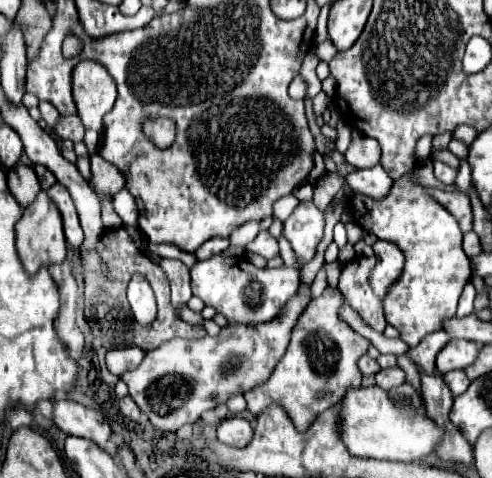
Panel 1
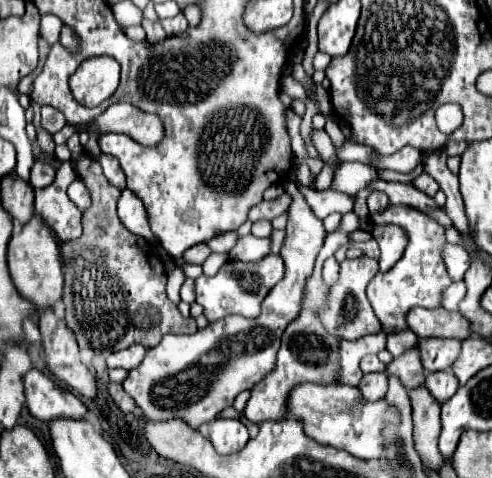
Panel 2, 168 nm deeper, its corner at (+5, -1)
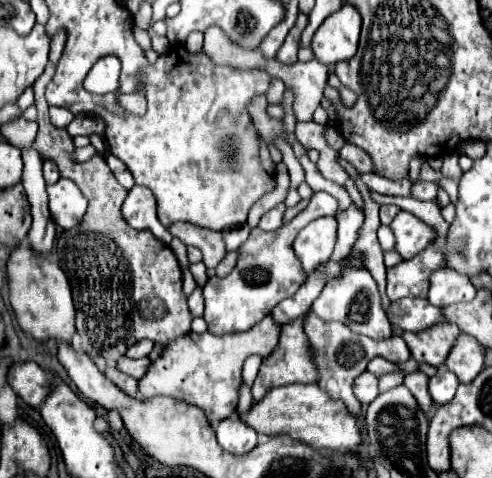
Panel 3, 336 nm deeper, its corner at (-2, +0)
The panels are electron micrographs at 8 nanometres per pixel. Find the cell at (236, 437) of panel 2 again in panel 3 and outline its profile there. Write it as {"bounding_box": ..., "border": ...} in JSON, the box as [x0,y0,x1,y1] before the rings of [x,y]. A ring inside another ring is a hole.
{"bounding_box":[216,415,258,455],"border":[[[236,415],[220,421],[216,429],[216,437],[218,437],[220,447],[234,455],[248,453],[250,449],[258,445],[258,433]]]}

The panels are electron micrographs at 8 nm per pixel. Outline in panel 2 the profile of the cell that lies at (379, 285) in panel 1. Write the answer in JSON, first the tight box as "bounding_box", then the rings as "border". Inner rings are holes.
{"bounding_box":[371,224,407,272],"border":[[[375,224],[371,234],[375,236],[375,240],[379,242],[379,248],[381,248],[379,270],[387,272],[403,256],[403,250],[407,244],[405,230],[397,228],[397,226],[389,226],[389,224]]]}

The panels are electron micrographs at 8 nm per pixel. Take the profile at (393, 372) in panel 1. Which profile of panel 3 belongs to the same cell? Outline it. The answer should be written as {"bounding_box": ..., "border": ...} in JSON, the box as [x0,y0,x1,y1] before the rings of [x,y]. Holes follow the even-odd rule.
{"bounding_box":[354,371,378,407],"border":[[[370,371],[358,375],[354,381],[354,395],[364,407],[370,405],[378,397],[378,377],[372,375]]]}

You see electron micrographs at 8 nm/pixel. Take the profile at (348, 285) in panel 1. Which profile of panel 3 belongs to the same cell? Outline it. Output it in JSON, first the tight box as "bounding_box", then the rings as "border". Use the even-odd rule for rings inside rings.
{"bounding_box":[312,263,392,339],"border":[[[348,263],[344,267],[340,277],[326,283],[320,297],[312,303],[312,311],[322,321],[340,321],[346,327],[350,327],[350,331],[372,337],[372,339],[386,339],[386,337],[392,335],[390,321],[388,321],[388,317],[386,317],[386,313],[380,305],[380,295],[378,295],[376,281],[372,279],[372,275],[366,269],[356,267],[352,263]]]}

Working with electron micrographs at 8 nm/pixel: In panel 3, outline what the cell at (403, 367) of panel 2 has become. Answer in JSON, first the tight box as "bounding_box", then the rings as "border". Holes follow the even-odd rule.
{"bounding_box":[380,371,404,393],"border":[[[394,371],[394,373],[382,375],[382,377],[380,377],[380,393],[388,391],[388,389],[394,389],[394,387],[398,387],[398,385],[402,385],[402,383],[404,383],[404,373]]]}

